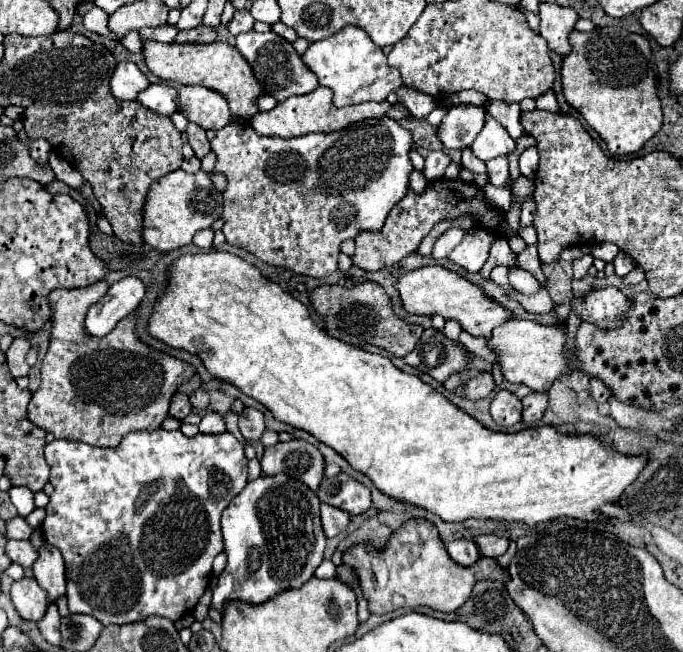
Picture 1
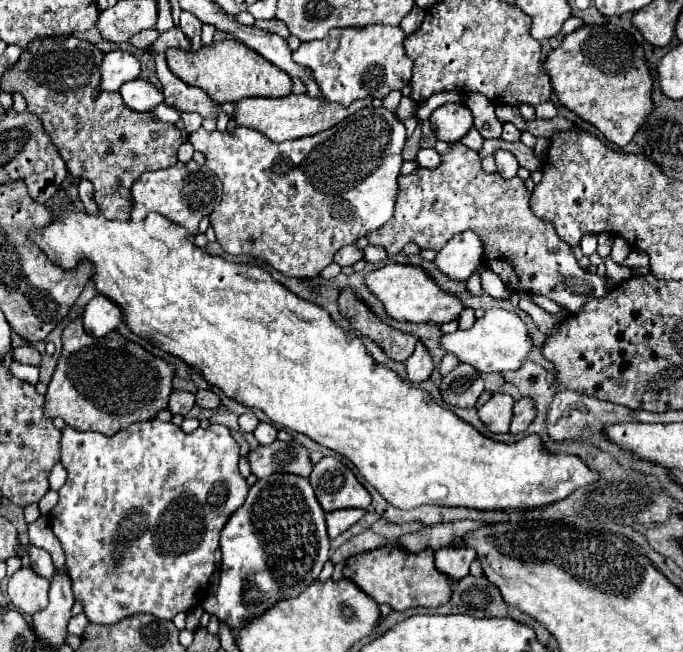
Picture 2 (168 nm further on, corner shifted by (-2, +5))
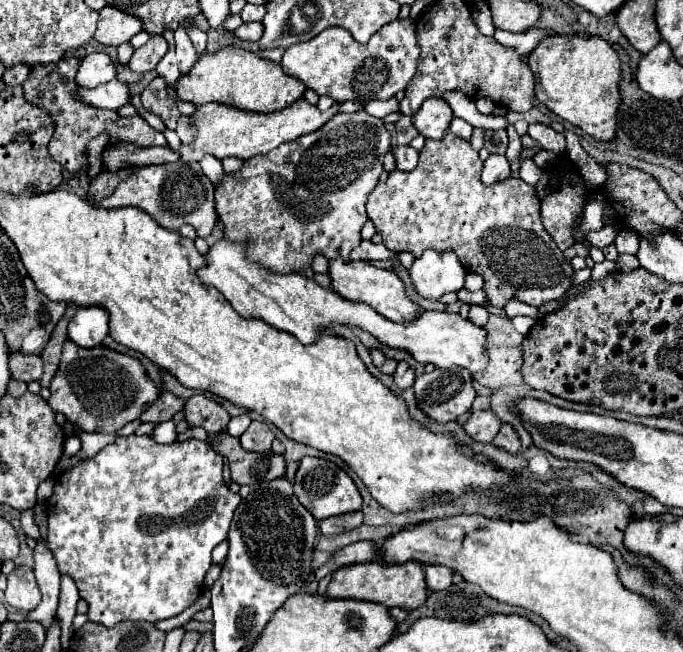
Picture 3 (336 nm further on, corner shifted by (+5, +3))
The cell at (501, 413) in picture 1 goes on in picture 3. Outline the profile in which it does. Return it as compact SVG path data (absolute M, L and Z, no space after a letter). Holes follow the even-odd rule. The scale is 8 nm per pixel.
M475 411L463 425L465 433L479 443L491 443L501 429L501 421L491 411Z

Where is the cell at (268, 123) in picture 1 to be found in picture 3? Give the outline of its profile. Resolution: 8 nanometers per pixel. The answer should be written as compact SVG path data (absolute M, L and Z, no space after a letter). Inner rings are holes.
M299 99L291 107L275 113L249 113L235 107L227 107L221 103L209 103L197 107L197 111L191 115L191 125L197 127L197 135L191 143L181 145L177 149L179 157L183 161L201 161L203 155L214 155L219 160L226 157L237 157L237 159L251 159L259 153L267 153L275 147L279 147L285 141L297 139L299 135L313 133L321 125L325 125L333 115L337 113L337 105L327 109L325 113L319 111L315 105L307 103L305 99Z

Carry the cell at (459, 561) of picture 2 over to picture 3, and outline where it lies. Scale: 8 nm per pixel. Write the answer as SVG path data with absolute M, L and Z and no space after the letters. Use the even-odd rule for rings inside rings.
M425 565L425 581L427 581L427 589L429 591L443 591L451 585L451 577L453 573L447 567L433 567L433 565Z

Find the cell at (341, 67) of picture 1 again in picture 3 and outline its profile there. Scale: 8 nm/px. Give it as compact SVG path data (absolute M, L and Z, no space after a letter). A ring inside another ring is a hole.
M407 17L387 23L365 45L357 43L347 29L329 27L315 39L289 47L283 53L281 67L317 95L329 95L337 101L369 103L373 99L391 99L397 91L403 91L417 71L417 59L419 45L415 41L415 21Z

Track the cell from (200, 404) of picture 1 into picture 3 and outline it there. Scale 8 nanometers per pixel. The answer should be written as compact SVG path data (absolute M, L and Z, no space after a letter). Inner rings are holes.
M205 395L189 397L183 407L183 413L185 413L185 421L187 421L189 429L203 427L207 433L223 431L231 419L229 413L219 403L215 403L213 399L209 399Z

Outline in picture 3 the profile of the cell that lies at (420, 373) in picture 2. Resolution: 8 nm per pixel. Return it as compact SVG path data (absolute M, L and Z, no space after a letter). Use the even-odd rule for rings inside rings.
M401 361L401 363L397 365L395 373L393 373L393 379L395 379L395 385L397 385L399 389L409 389L409 387L413 387L415 371L413 371L405 361Z

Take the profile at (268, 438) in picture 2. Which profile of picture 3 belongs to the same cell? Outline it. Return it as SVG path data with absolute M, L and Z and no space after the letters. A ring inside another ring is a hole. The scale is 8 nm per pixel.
M253 421L249 425L249 429L241 435L241 445L247 449L247 451L255 451L255 453L265 453L271 449L271 443L273 443L275 435L273 431L269 429L267 423L263 421Z

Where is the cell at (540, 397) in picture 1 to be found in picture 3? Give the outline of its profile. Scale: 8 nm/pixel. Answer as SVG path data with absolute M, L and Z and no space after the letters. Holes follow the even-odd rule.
M501 425L501 431L495 437L493 445L499 447L499 449L505 449L509 453L519 453L521 441L519 441L519 437L517 437L517 433L515 433L515 429L511 425Z

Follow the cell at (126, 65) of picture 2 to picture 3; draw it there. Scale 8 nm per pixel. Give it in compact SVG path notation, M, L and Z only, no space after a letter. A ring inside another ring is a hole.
M91 53L81 59L77 71L77 85L79 87L97 87L101 83L115 79L115 65L107 53Z

